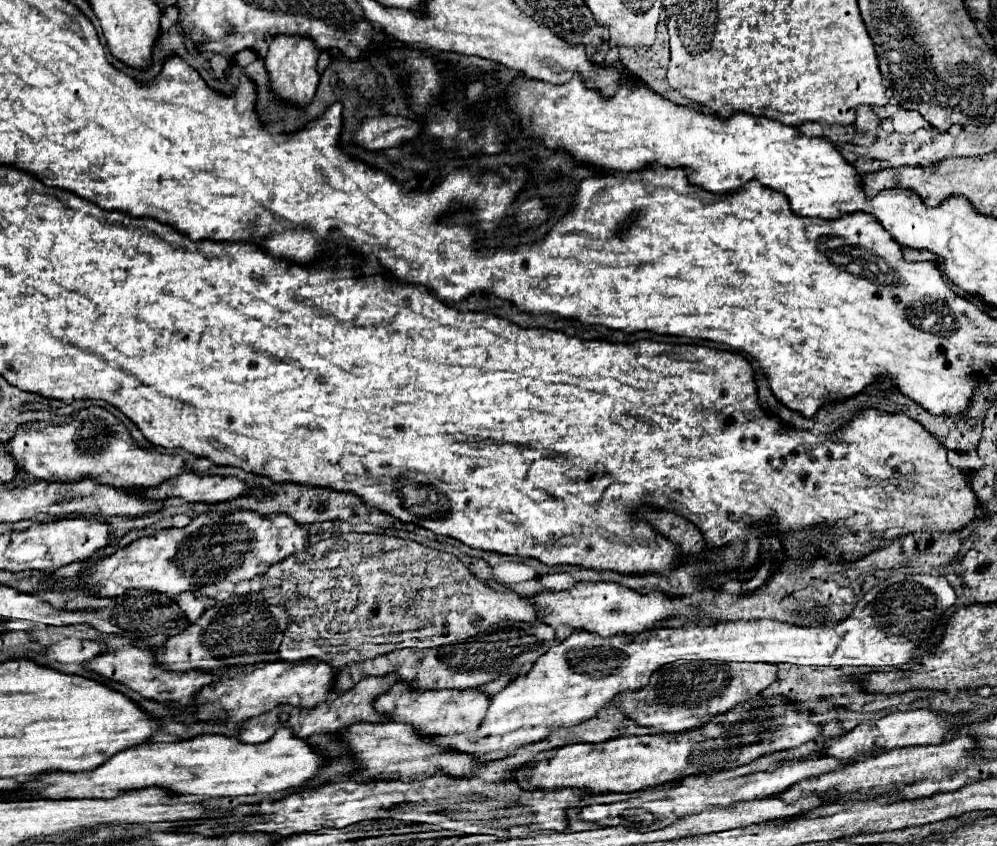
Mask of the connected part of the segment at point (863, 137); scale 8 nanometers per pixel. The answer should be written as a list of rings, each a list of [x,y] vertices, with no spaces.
[[[860,105],[860,109],[856,109],[856,123],[854,125],[856,125],[856,135],[854,135],[852,143],[872,145],[878,139],[880,117],[872,111],[872,107]]]

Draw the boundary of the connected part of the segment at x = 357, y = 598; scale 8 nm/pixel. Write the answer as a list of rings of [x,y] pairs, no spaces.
[[[348,533],[338,539],[324,539],[270,565],[262,577],[262,593],[268,603],[280,605],[290,613],[290,627],[280,645],[280,659],[302,661],[312,657],[328,661],[336,669],[404,647],[428,649],[462,643],[500,621],[540,621],[530,597],[522,597],[514,591],[494,591],[476,579],[456,555],[430,549],[410,539],[376,533]]]

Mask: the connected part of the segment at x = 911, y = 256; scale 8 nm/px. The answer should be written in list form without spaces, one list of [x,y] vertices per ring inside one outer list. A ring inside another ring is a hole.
[[[902,247],[904,251],[904,261],[936,261],[938,257],[926,249],[912,249],[912,247]]]

